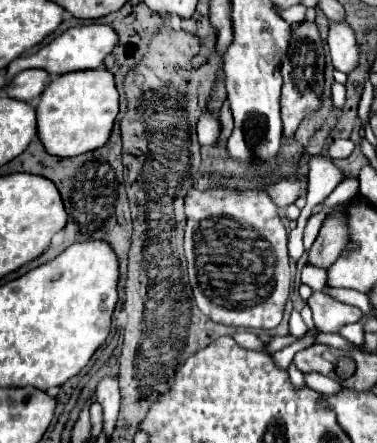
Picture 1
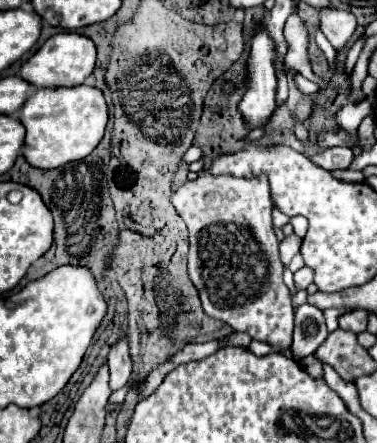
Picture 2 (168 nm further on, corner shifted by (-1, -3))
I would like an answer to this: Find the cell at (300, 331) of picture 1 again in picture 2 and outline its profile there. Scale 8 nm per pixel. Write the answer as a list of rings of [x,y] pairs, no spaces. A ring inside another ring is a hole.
[[[303,303],[295,311],[295,331],[293,331],[293,353],[303,359],[307,355],[313,355],[317,345],[325,341],[327,329],[325,329],[325,319],[323,313],[309,305]]]

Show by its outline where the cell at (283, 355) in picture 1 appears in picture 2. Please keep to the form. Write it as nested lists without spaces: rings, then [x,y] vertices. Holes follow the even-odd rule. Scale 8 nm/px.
[[[327,309],[327,311],[323,311],[325,323],[327,323],[327,331],[329,331],[329,333],[337,329],[337,317],[339,317],[341,313],[345,313],[345,311],[349,311],[349,309]]]

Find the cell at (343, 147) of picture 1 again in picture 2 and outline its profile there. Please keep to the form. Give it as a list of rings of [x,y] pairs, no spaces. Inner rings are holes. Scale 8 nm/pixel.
[[[329,147],[325,149],[323,153],[319,155],[313,155],[311,161],[327,171],[333,171],[333,169],[347,169],[353,161],[353,153],[349,147]]]

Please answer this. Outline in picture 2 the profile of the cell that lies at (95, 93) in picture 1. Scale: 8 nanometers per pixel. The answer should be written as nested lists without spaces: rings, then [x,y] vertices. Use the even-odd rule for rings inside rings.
[[[91,85],[37,89],[21,107],[21,123],[27,129],[23,155],[39,169],[57,169],[65,163],[87,157],[103,139],[109,121],[105,95]]]

